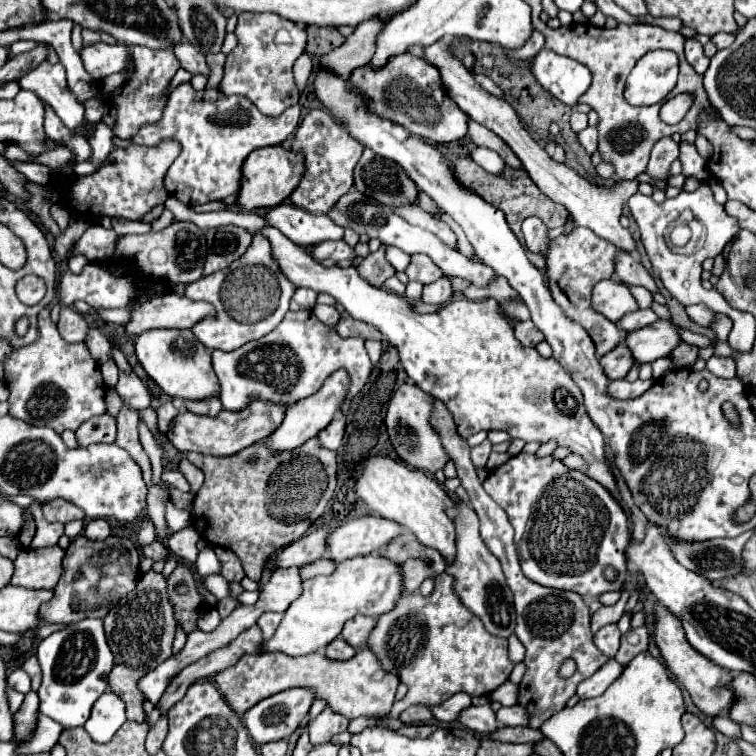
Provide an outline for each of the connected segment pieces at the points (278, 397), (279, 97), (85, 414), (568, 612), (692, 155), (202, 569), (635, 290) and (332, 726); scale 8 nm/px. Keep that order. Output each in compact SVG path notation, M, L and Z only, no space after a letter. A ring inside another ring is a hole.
M288 311L282 323L258 341L248 341L236 351L212 351L214 373L220 381L220 401L228 411L244 409L252 399L274 399L278 403L296 403L320 389L324 379L336 369L346 369L352 385L348 397L354 397L372 371L364 349L364 339L340 337L336 327L320 323L312 311Z
M240 13L234 35L238 39L238 45L234 47L234 51L230 51L230 55L226 55L224 77L218 89L224 95L248 97L262 113L274 117L282 115L282 111L296 105L298 89L294 83L292 65L304 53L306 31L274 13ZM280 27L290 31L292 37L290 45L274 45L274 33Z
M42 309L38 313L38 325L40 325L40 339L24 349L12 351L12 357L4 363L4 381L10 389L10 415L16 419L22 419L24 423L36 425L36 427L50 427L56 433L62 433L66 429L76 431L84 421L90 417L106 413L106 383L102 379L100 365L94 361L90 355L88 347L84 343L66 343L58 329L56 323L50 319L50 309Z
M442 401L436 403L436 409L432 413L432 425L440 433L442 443L446 447L446 453L450 459L456 463L458 477L462 481L462 487L470 495L470 505L480 517L480 535L488 549L500 559L506 581L514 593L514 607L516 607L516 635L526 647L526 675L522 677L522 683L518 685L518 705L522 705L528 715L530 715L530 729L540 729L546 719L550 719L554 713L564 709L566 701L576 693L576 685L584 679L588 679L594 671L598 671L608 657L604 657L596 645L592 643L592 631L590 631L590 611L584 599L574 593L574 591L560 591L560 589L550 589L542 587L538 583L532 583L524 577L520 571L520 559L514 547L514 529L508 523L506 513L490 499L490 495L482 489L482 483L478 481L476 467L470 461L470 447L466 439L462 439L456 431L456 425L452 421L452 415L444 407ZM572 657L578 665L576 673L570 679L560 679L558 677L558 667L564 659Z
M680 143L680 161L682 161L682 173L686 177L696 177L696 179L706 179L708 167L706 167L706 159L702 159L696 151L696 145L692 143Z
M210 547L200 551L198 559L194 563L194 569L196 569L196 575L200 577L200 581L204 581L208 575L220 575L220 563L218 563L216 553Z
M632 287L630 291L632 291L632 295L636 297L636 301L638 301L638 305L642 309L648 309L654 303L654 297L652 297L652 293L648 289L644 289L644 287Z
M326 707L314 721L310 721L308 729L310 729L310 743L312 745L324 745L330 741L332 735L348 729L348 719L342 715L334 715Z

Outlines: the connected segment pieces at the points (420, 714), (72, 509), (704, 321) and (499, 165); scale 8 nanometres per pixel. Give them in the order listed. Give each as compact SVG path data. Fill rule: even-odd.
M414 705L414 707L408 707L406 711L402 711L400 715L400 721L410 725L410 723L422 723L422 721L428 721L432 715L430 715L430 709L428 707L422 707L422 705Z
M54 499L54 501L48 501L42 505L42 513L44 513L44 519L54 523L70 523L70 521L78 521L78 519L84 519L86 513L82 509L78 509L74 503L66 501L66 499Z
M690 305L690 307L686 307L686 313L692 321L696 321L702 327L712 327L714 317L716 317L716 313L710 311L706 305Z
M478 147L478 149L474 149L472 151L472 159L480 165L480 167L484 167L488 173L492 173L492 175L500 175L502 171L504 171L504 161L494 153L494 151L490 151L490 149L484 149L484 147Z

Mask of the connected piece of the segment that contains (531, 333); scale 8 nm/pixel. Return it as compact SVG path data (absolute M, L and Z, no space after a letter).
M532 321L518 323L518 325L514 327L514 333L516 333L516 339L518 339L524 347L536 347L540 341L544 341L544 335L534 327Z

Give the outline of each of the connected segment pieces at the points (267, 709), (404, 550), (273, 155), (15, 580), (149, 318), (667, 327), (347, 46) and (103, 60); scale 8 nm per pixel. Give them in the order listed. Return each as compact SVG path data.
M286 689L262 699L242 715L242 721L256 745L290 737L308 713L314 693L308 689Z
M404 533L390 541L380 555L396 561L404 575L404 591L416 591L428 577L438 577L446 569L446 559L430 547L424 547L414 539L414 533Z
M282 145L264 147L248 155L242 171L244 171L244 179L242 179L240 193L238 193L238 205L244 207L246 211L270 209L286 201L292 195L292 191L298 187L304 175L304 155L300 151L286 149Z
M58 545L44 549L22 549L14 561L16 571L12 577L12 585L22 585L28 589L54 589L62 573L62 557L64 549Z
M164 293L146 305L132 309L132 321L126 327L126 333L136 337L148 329L192 329L194 323L200 323L210 315L214 315L210 303L196 303L174 293Z
M656 321L650 327L642 327L626 335L626 343L636 361L656 361L668 357L680 343L680 327L668 321Z
M374 17L356 27L356 31L336 49L320 59L320 65L336 71L342 77L348 77L350 71L362 67L374 55L374 39L384 27L384 21Z
M94 43L94 45L86 45L80 51L84 69L94 77L94 79L104 79L116 71L122 71L126 67L126 59L128 59L128 47L116 43L116 45L108 45L108 43Z

